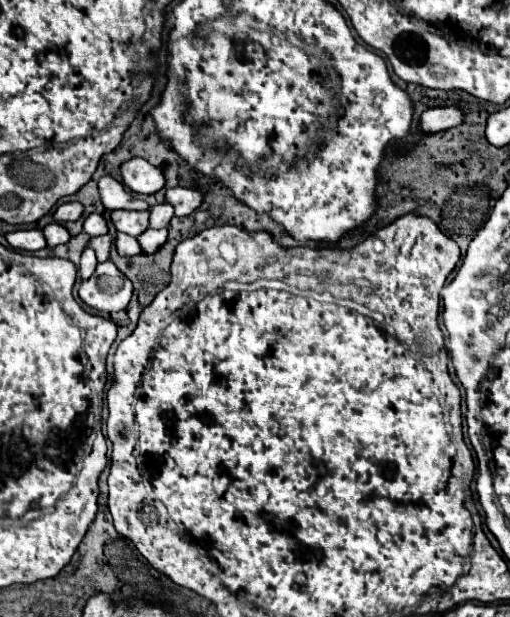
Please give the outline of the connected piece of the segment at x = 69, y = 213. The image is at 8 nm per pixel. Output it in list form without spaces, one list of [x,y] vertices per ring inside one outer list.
[[[65,202],[65,204],[61,204],[61,206],[55,210],[53,220],[57,220],[57,222],[77,220],[81,214],[83,214],[83,204],[79,204],[79,202]]]

